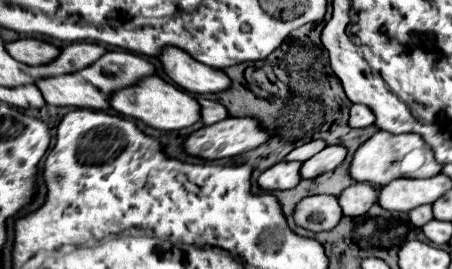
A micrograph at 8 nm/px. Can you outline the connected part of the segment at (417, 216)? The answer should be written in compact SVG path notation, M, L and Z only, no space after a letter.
M431 206L413 208L413 210L409 212L409 218L411 218L411 222L413 222L417 228L421 228L421 226L425 226L429 220L433 220L433 208L431 208Z

